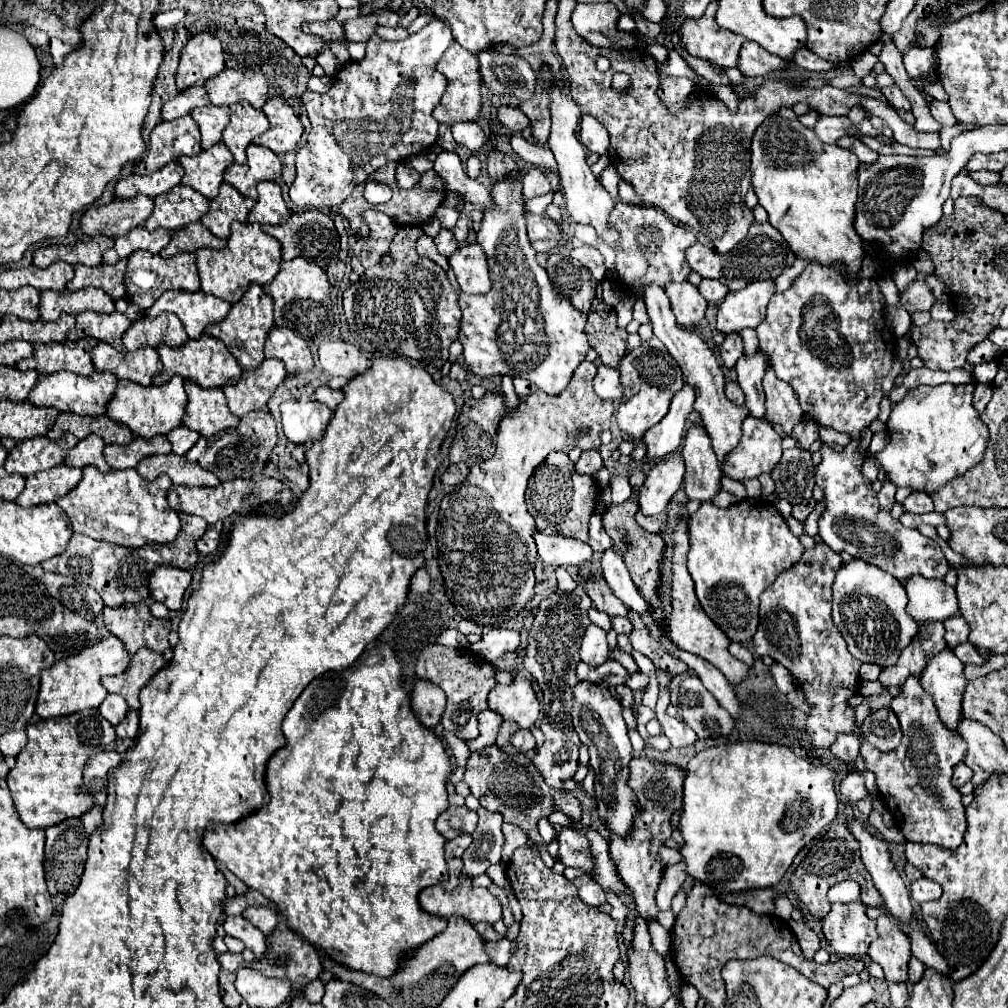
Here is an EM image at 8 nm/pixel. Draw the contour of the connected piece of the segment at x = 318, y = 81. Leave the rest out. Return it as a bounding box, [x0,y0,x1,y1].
[307,75,333,93]

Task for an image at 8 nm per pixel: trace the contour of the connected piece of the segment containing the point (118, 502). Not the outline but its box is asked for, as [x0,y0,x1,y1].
[57,467,181,547]

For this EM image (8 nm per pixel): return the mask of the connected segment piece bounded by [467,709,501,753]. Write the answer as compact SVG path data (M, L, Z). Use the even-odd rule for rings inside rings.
M487 709L481 711L481 715L479 715L479 737L475 741L467 741L469 751L481 753L485 747L495 745L499 725L501 725L501 717L497 713L487 711Z

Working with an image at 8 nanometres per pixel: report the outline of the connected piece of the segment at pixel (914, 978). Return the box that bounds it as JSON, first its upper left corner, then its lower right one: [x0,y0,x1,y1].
[909,957,927,985]

